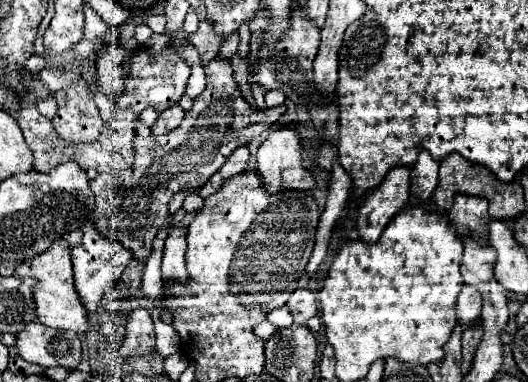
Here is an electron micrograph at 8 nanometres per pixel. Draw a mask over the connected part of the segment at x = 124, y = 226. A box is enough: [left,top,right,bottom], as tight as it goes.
[91,56,287,262]

